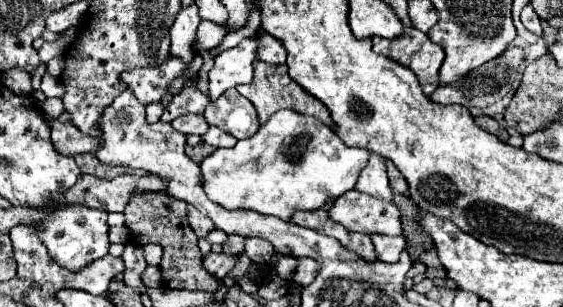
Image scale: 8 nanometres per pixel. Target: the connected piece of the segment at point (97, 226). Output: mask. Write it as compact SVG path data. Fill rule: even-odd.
M67 205L65 209L55 211L47 221L37 223L41 229L41 241L49 249L49 255L55 263L71 269L81 271L91 261L107 255L109 251L109 237L107 237L107 211L89 209L83 205Z

